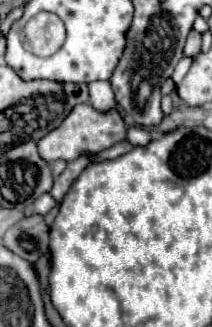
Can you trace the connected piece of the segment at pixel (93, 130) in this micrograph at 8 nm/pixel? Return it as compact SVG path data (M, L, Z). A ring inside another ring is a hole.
M80 103L66 115L60 127L52 129L48 135L44 135L38 141L38 151L42 159L48 159L48 161L56 161L56 159L72 161L82 153L100 153L122 139L126 139L126 125L116 109L102 113L102 111L96 111L90 103Z

